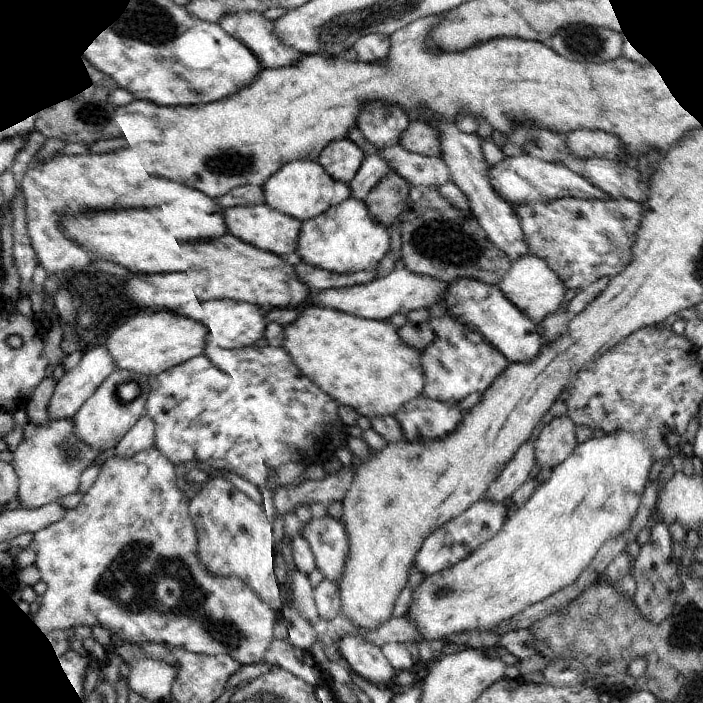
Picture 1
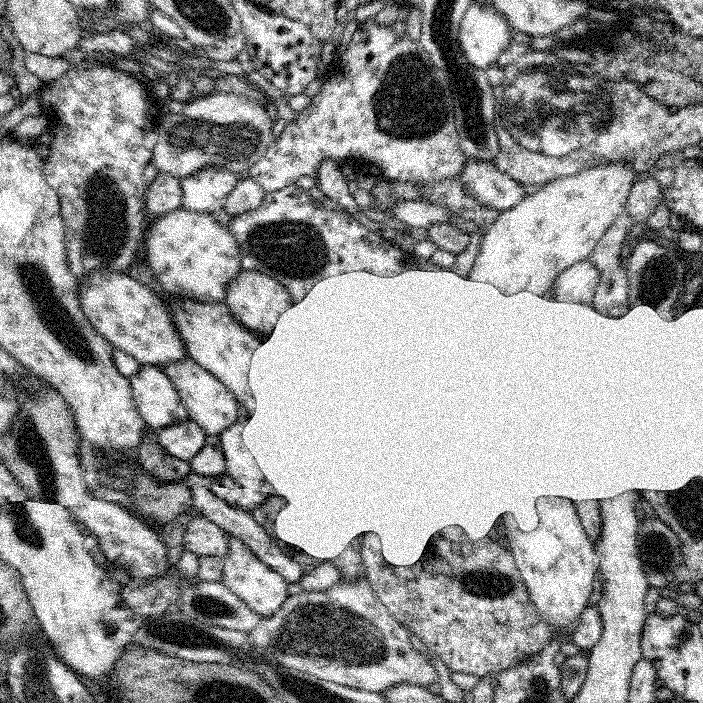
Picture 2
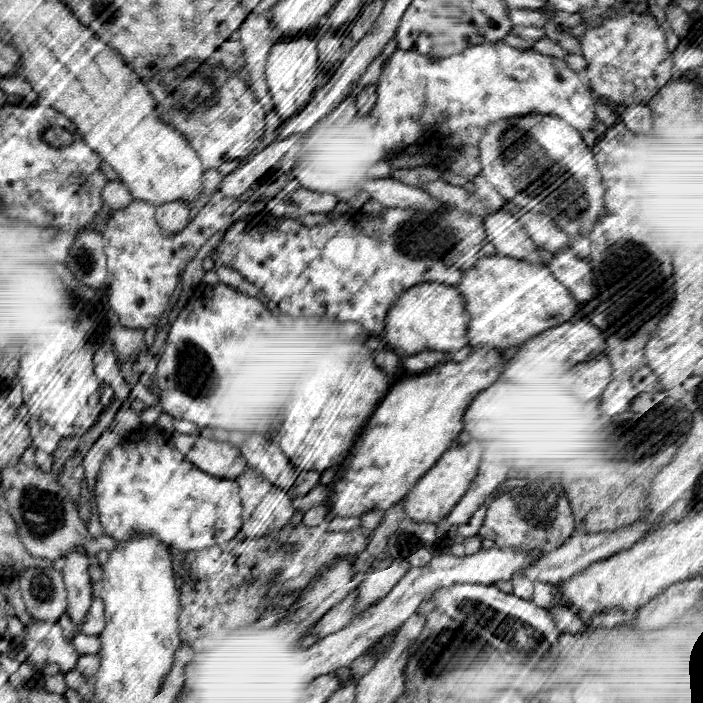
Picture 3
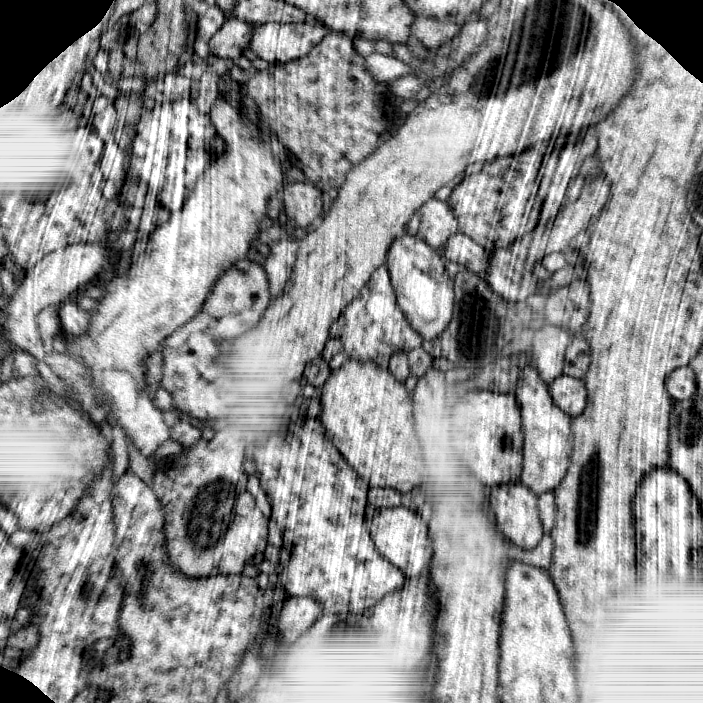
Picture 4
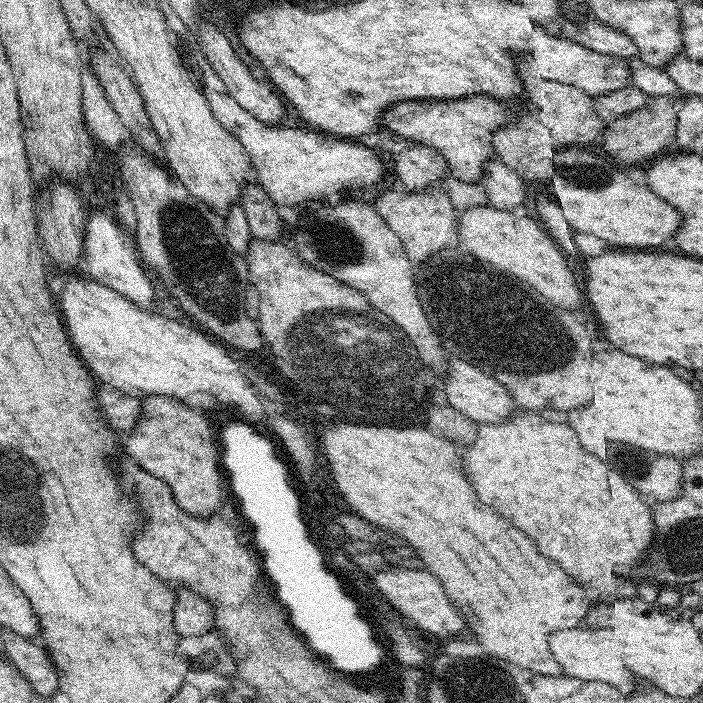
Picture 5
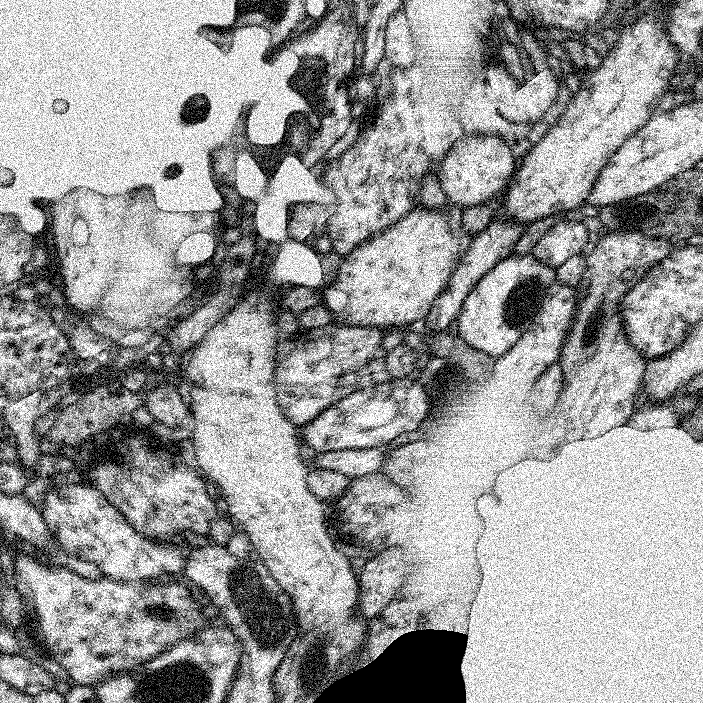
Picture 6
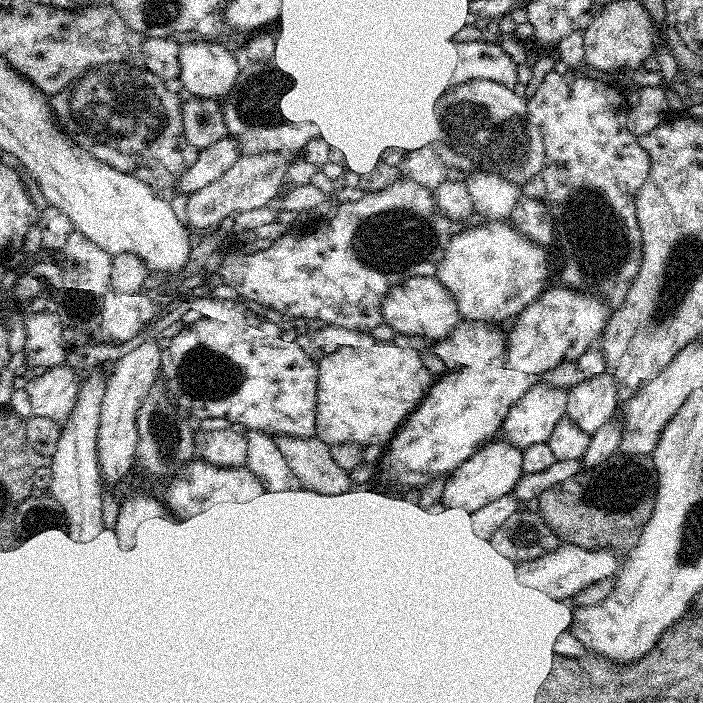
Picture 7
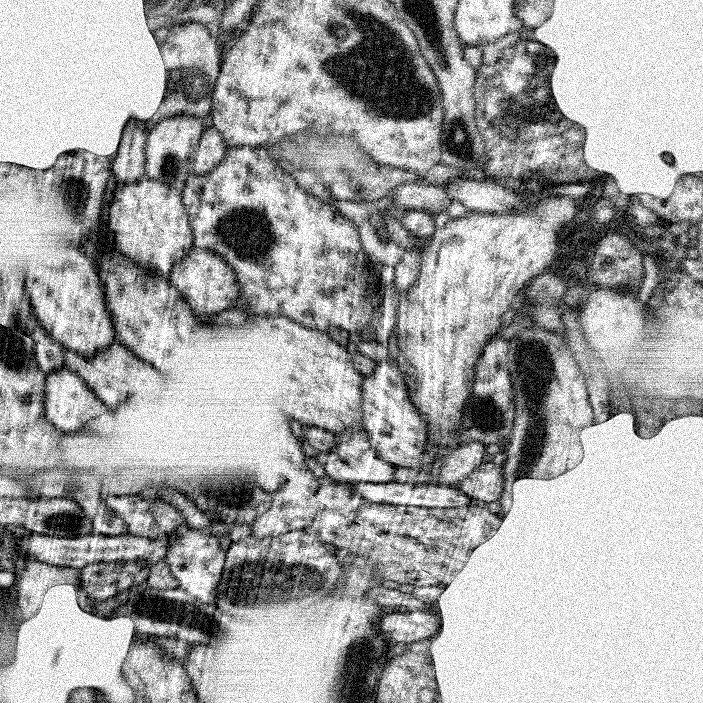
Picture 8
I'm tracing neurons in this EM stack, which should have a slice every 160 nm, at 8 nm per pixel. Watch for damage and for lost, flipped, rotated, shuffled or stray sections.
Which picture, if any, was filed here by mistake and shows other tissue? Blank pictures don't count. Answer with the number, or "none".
5

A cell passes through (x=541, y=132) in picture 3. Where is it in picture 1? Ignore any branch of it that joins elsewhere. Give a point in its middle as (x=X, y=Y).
(x=48, y=465)

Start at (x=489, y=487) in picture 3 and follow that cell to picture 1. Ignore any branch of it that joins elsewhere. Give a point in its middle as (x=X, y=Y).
(x=527, y=178)

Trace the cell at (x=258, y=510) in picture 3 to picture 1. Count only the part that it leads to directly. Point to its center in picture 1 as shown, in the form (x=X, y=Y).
(x=518, y=468)

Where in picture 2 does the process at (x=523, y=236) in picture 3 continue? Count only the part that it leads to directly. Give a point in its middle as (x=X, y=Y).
(x=248, y=195)

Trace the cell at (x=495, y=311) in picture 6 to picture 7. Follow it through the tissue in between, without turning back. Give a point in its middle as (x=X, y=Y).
(x=494, y=471)

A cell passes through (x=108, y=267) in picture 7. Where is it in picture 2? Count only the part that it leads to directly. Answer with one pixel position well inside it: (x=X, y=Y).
(x=609, y=300)

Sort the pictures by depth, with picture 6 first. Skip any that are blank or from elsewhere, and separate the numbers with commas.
6, 4, 1, 8, 2, 7, 3

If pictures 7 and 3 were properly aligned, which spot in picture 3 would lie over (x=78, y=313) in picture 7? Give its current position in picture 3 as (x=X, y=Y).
(x=78, y=271)

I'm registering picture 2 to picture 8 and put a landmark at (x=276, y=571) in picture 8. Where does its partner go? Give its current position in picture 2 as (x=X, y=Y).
(x=342, y=623)

